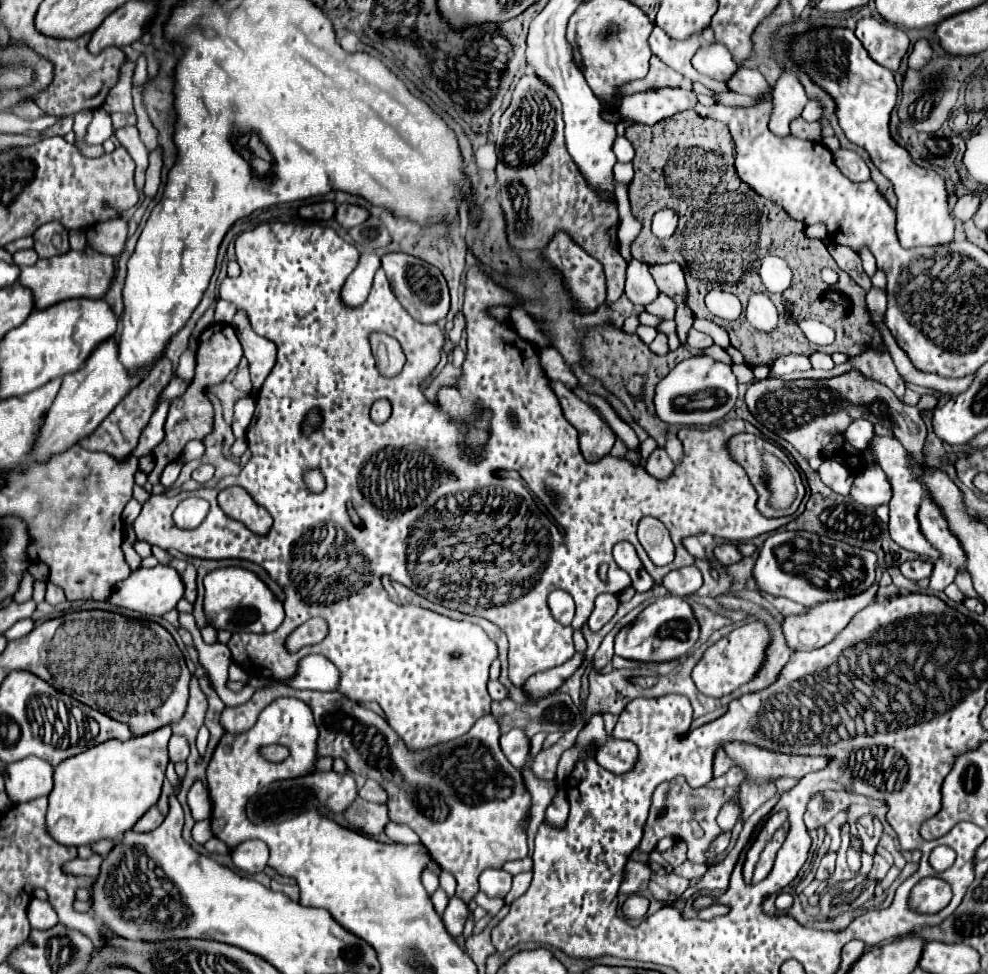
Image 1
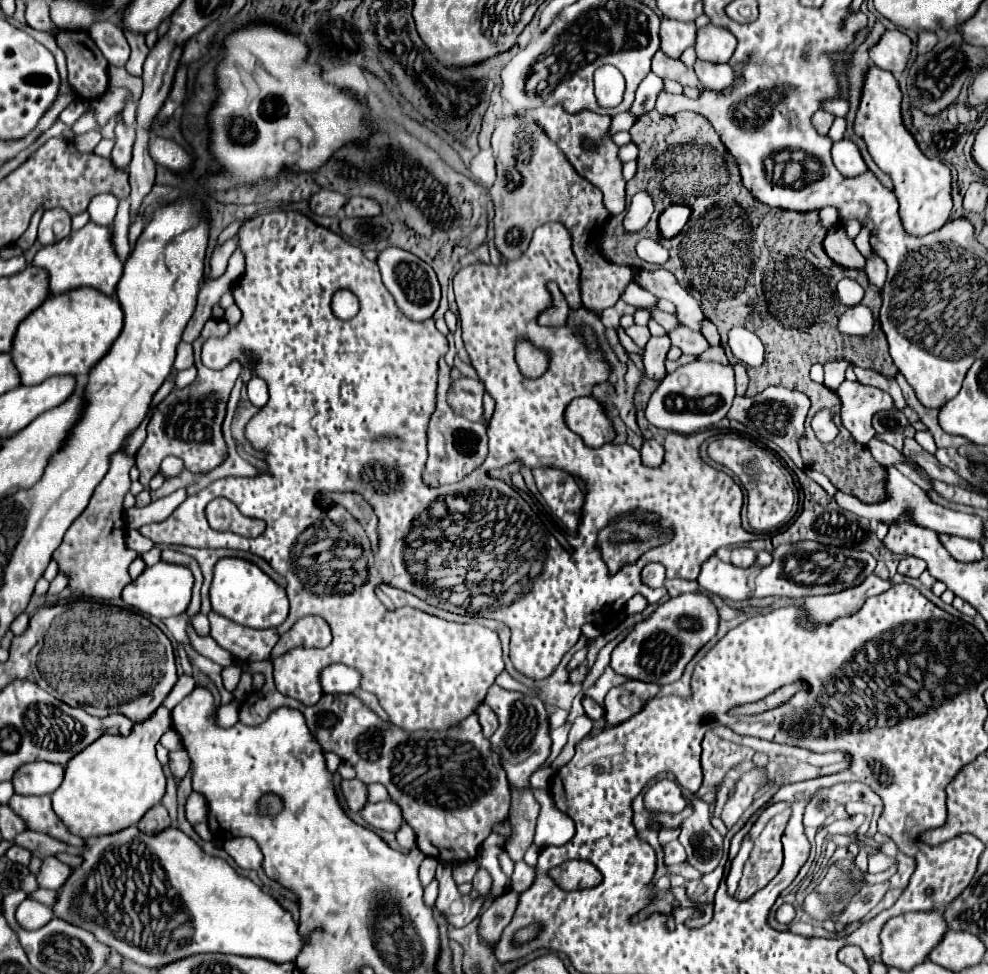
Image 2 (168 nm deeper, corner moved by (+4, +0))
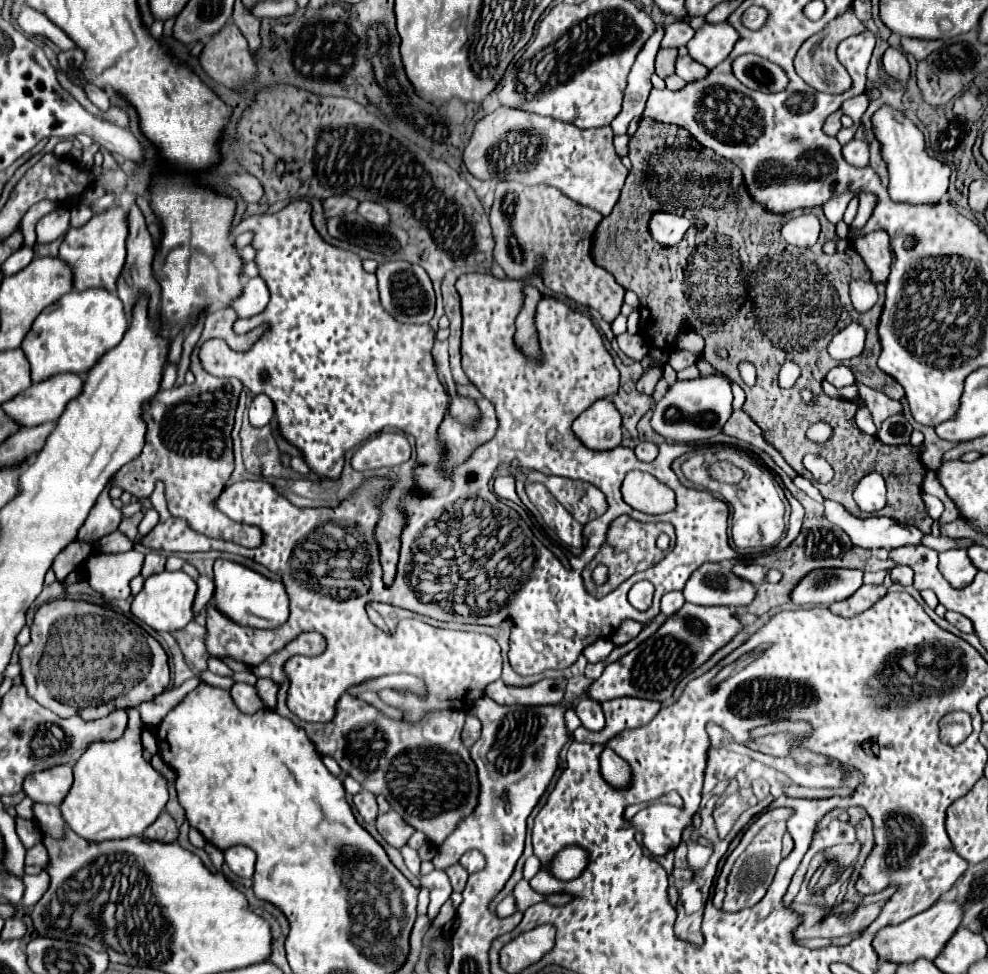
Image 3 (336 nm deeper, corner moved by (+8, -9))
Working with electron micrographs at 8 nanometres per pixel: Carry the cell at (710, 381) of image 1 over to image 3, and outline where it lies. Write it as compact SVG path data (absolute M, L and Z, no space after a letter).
M705 375L687 381L675 381L665 393L665 397L655 403L651 427L655 433L675 443L703 443L713 435L721 433L723 423L731 415L731 401L731 383L725 377Z

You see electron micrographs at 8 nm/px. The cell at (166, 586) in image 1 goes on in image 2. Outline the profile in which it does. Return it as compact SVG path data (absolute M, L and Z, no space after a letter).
M159 562L151 568L145 568L145 572L123 590L123 602L149 616L165 620L171 616L179 616L187 610L191 600L191 588L193 588L193 574L189 568L179 564Z

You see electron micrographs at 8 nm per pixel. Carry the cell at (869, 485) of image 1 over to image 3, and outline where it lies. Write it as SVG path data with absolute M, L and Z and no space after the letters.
M825 501L825 517L849 533L851 541L861 547L895 549L903 545L919 545L923 533L913 525L901 525L891 517L855 517L843 505Z

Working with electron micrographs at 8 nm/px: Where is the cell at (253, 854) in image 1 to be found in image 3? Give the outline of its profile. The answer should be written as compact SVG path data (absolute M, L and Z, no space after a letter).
M235 845L225 849L225 863L237 877L253 877L255 853L245 845Z

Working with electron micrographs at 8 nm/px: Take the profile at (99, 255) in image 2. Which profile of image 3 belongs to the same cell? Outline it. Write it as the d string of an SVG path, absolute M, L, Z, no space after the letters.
M111 207L105 213L93 215L87 225L79 229L69 229L65 235L61 247L59 247L59 259L67 263L73 275L73 289L85 291L85 289L117 289L117 279L123 271L125 263L125 239L127 239L127 221L125 211L121 207Z

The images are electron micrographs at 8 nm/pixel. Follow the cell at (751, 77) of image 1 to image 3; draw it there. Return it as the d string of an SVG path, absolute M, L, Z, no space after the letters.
M677 57L677 65L675 65L675 73L685 79L687 83L697 81L697 79L705 79L709 75L709 69L705 69L705 65L697 63L695 59L687 57Z

